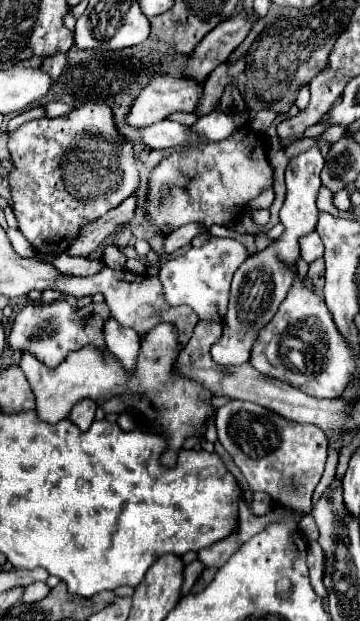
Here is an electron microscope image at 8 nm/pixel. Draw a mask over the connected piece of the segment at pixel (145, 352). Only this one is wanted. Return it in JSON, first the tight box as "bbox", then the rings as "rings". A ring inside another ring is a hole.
{"bbox":[19,323,214,467],"rings":[[[160,323],[142,339],[136,371],[132,375],[128,375],[112,355],[102,359],[102,353],[90,345],[70,353],[70,357],[66,357],[66,361],[54,369],[42,365],[34,355],[22,353],[19,366],[34,391],[38,419],[46,423],[58,423],[68,417],[70,409],[80,399],[112,399],[120,395],[130,409],[142,413],[142,417],[148,419],[146,423],[160,429],[158,433],[168,441],[168,451],[162,455],[162,465],[172,467],[186,437],[194,437],[200,427],[206,427],[206,419],[214,413],[214,409],[206,403],[206,399],[212,399],[214,395],[210,395],[198,383],[186,381],[172,373],[174,359],[180,351],[174,331],[176,329],[170,323]]]}

